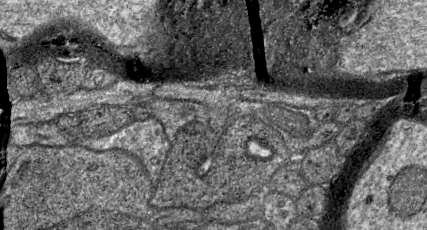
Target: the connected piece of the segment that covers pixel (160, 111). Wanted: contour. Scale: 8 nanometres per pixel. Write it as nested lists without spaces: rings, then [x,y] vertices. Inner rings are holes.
[[[157,99],[157,100],[150,101],[150,102],[147,103],[147,104],[137,104],[137,105],[148,105],[148,112],[149,112],[150,116],[155,117],[155,118],[162,124],[163,129],[164,129],[164,132],[165,132],[165,135],[166,135],[167,139],[169,140],[169,142],[170,142],[171,144],[174,142],[178,131],[179,131],[181,128],[183,128],[185,125],[189,124],[189,123],[200,123],[200,124],[204,124],[204,125],[209,126],[209,110],[208,110],[208,108],[207,108],[204,104],[199,103],[199,102],[188,101],[188,100]]]

